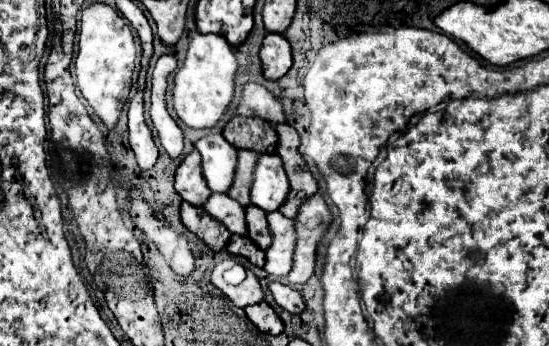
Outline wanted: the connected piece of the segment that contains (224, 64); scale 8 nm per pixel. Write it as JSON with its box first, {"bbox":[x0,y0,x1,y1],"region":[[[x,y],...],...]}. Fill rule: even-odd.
{"bbox":[174,34,238,128],"region":[[[192,34],[188,56],[174,80],[174,110],[178,118],[190,128],[214,128],[234,98],[234,76],[238,60],[230,50],[224,36],[214,34]]]}

